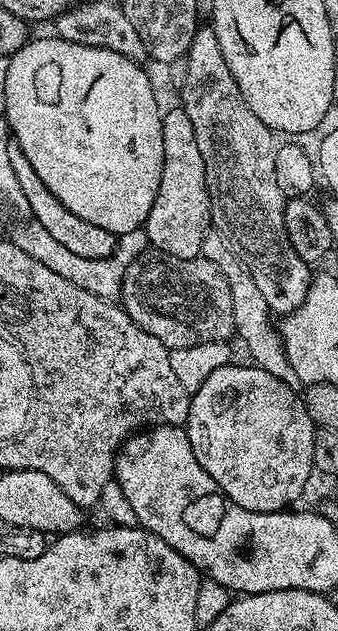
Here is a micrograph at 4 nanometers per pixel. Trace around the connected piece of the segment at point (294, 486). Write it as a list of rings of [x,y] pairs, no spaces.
[[[227,366],[214,370],[212,374],[202,383],[199,391],[191,393],[190,396],[190,415],[186,425],[188,437],[192,439],[194,446],[194,458],[198,458],[198,462],[202,466],[202,470],[206,470],[210,474],[210,478],[216,480],[218,487],[224,489],[227,496],[232,498],[235,504],[240,504],[246,510],[254,510],[255,512],[283,512],[296,500],[296,496],[300,496],[307,486],[307,480],[314,476],[312,467],[312,434],[314,425],[312,419],[308,417],[304,410],[303,399],[298,398],[297,389],[286,386],[286,382],[280,381],[273,376],[264,375],[261,368],[255,366],[247,366],[248,368],[234,368],[235,366]]]

